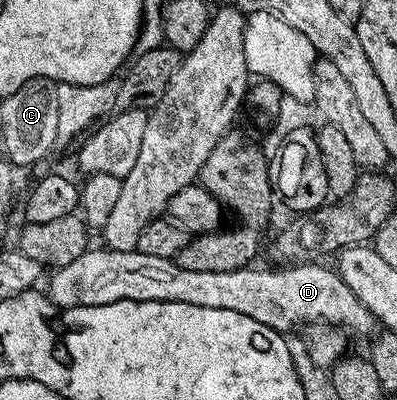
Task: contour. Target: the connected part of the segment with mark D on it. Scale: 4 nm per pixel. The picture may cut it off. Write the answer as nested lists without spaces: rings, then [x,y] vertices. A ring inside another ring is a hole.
[[[105,246],[88,250],[76,258],[76,262],[68,262],[68,266],[53,269],[48,287],[48,295],[59,309],[76,306],[104,306],[105,304],[125,304],[127,302],[144,302],[145,304],[187,304],[200,306],[208,312],[235,312],[248,314],[248,318],[256,318],[256,322],[264,322],[265,328],[273,328],[275,333],[285,334],[311,322],[341,326],[347,333],[355,332],[358,336],[369,337],[375,331],[374,315],[362,305],[360,298],[348,290],[333,267],[325,268],[322,262],[299,262],[293,266],[267,266],[258,268],[251,266],[240,270],[224,270],[223,272],[201,272],[201,270],[184,270],[174,258],[156,258],[152,254],[140,251],[114,252]]]

